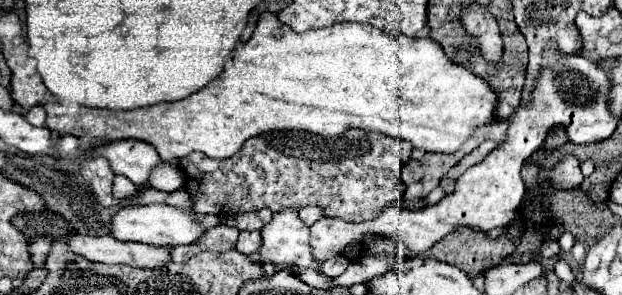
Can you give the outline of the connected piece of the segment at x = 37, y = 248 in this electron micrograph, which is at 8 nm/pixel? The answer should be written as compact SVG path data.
M40 236L40 238L34 238L32 244L30 244L30 256L32 256L32 262L36 268L42 268L42 262L46 258L46 254L50 252L50 242L52 238L50 236Z

